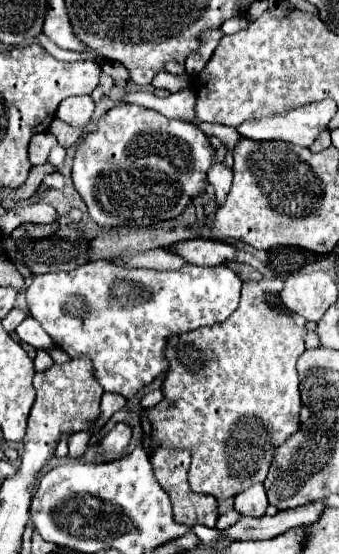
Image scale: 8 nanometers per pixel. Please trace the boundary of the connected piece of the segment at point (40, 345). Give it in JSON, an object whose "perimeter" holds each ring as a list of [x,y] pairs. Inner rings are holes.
{"perimeter":[[[26,317],[18,327],[16,327],[16,335],[20,337],[20,341],[36,347],[36,349],[52,349],[54,341],[52,337],[40,327],[40,323],[34,317]]]}

